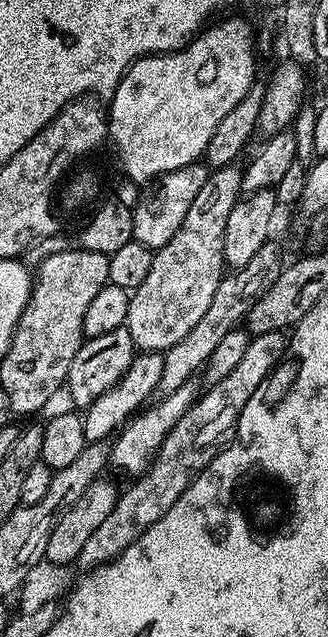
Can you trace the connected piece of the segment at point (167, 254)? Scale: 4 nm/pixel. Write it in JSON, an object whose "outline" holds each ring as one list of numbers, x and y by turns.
{"outline":[[235,163,220,165,212,172,215,174,207,177,177,235,154,250,153,267,149,267,145,283,130,294,125,328,140,350,166,351,181,343,201,323,205,311,209,311,209,303,213,303,213,295,217,295,217,287,225,276,225,223,229,223,229,215,243,193,243,169,237,166]]}

